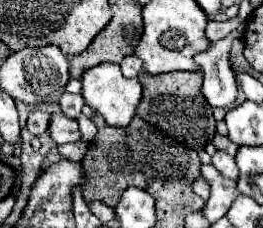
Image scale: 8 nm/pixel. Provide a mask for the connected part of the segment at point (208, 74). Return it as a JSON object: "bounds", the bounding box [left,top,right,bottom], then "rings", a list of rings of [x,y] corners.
{"bounds":[195,22,246,108],"rings":[[[246,22],[223,40],[213,42],[205,52],[195,56],[195,62],[203,70],[203,96],[213,108],[231,108],[237,98],[237,82],[231,68],[230,52],[234,39],[244,36]]]}

